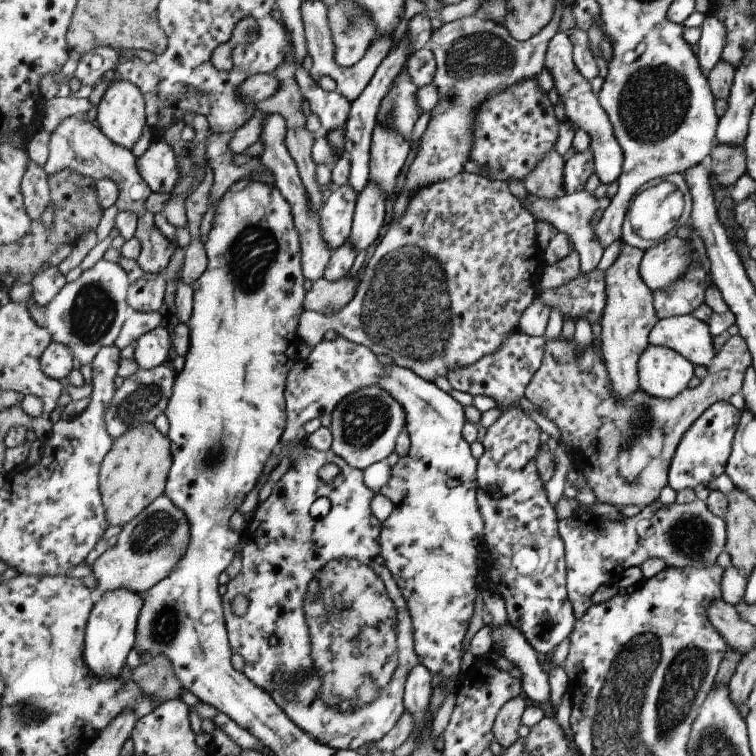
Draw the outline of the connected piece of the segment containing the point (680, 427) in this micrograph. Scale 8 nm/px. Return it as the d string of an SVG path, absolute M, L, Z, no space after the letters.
M738 334L728 336L706 367L707 374L694 388L683 390L672 399L651 396L643 389L624 399L614 393L601 344L600 349L589 345L584 351L580 351L574 337L567 340L559 336L546 340L544 363L529 383L525 399L557 426L561 434L559 441L569 448L577 470L581 470L586 476L599 502L608 503L617 509L629 504L642 509L659 499L663 488L668 484L668 466L681 435L713 403L727 401L731 394L740 392L744 370L750 366L750 362L751 357L743 338Z

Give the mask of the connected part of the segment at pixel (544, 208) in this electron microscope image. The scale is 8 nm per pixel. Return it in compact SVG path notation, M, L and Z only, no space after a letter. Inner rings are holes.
M579 191L575 194L565 194L562 197L548 199L537 195L527 194L528 197L523 204L532 212L538 221L548 222L556 232L568 234L576 246L577 252L581 255L582 265L581 270L585 275L592 273L598 269L599 263L603 258L603 245L596 237L594 226L591 226L591 218L595 216L597 209L605 209L611 204L611 199L607 196L602 199L596 199L591 192Z

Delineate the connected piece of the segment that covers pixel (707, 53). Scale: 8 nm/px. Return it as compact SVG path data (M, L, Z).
M706 16L700 26L700 39L697 46L697 60L702 73L707 74L720 59L721 51L725 46L725 25L713 16Z

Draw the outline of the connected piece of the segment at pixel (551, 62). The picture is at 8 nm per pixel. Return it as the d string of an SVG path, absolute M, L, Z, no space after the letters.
M559 32L551 39L546 56L546 67L554 76L556 92L563 101L568 121L590 134L592 140L590 148L594 154L596 176L601 180L601 184L613 184L623 172L624 152L615 136L610 116L601 106L598 94L595 94L591 88L591 81L583 76L574 61L574 44L569 32Z

